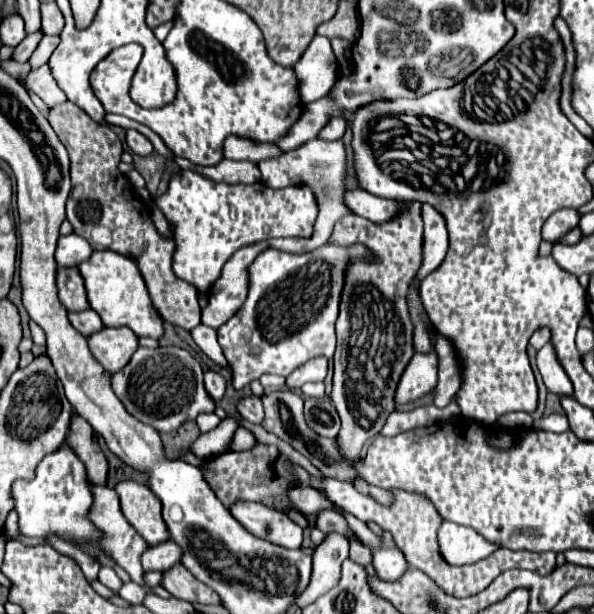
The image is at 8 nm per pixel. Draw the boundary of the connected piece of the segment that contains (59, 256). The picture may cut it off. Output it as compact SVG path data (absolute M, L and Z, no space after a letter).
M79 234L61 236L57 242L55 260L57 266L79 266L79 262L85 262L85 258L91 258L93 246Z

